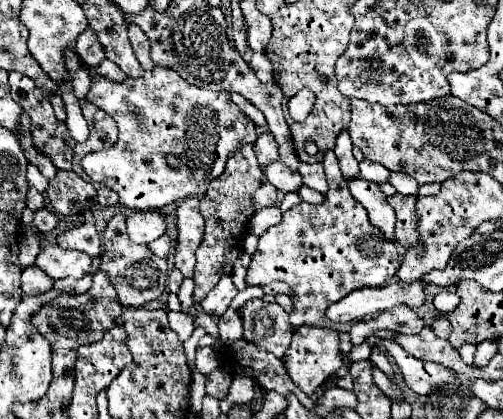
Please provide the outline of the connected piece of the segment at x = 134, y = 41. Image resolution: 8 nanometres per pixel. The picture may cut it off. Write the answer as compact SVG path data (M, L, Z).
M129 26L129 42L131 42L133 52L135 52L139 64L143 66L143 70L153 70L155 62L151 62L151 58L149 58L149 42L147 42L147 36L143 34L143 30L139 30L139 26Z

